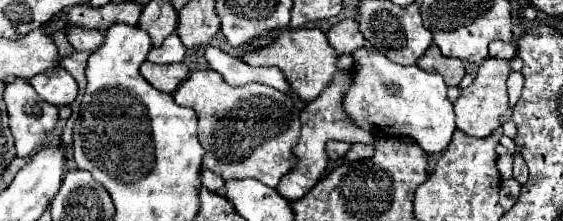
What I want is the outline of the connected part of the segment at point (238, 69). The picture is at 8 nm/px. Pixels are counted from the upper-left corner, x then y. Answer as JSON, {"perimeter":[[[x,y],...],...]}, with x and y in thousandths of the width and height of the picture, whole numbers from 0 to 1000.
{"perimeter":[[[369,208],[362,235],[362,262],[377,317],[384,317],[398,371],[412,389],[433,389],[440,371],[462,371],[472,389],[483,389],[490,407],[501,407],[519,434],[515,389],[504,353],[504,335],[494,308],[476,308],[476,299],[440,299],[426,262],[416,262],[391,217]]]}

